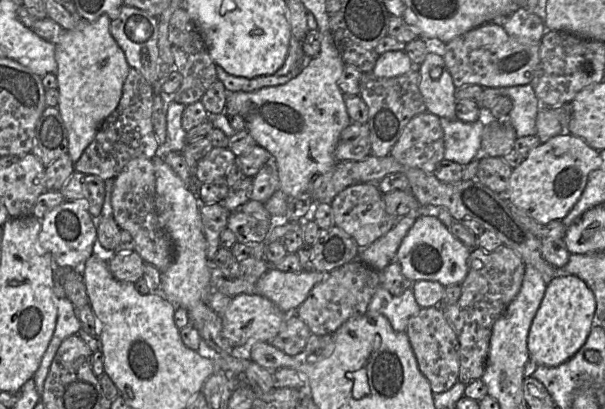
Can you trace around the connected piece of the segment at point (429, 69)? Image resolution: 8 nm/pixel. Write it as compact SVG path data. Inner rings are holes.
M428 52L423 63L416 67L419 69L419 89L427 111L439 118L457 119L457 88L445 66L444 58Z

